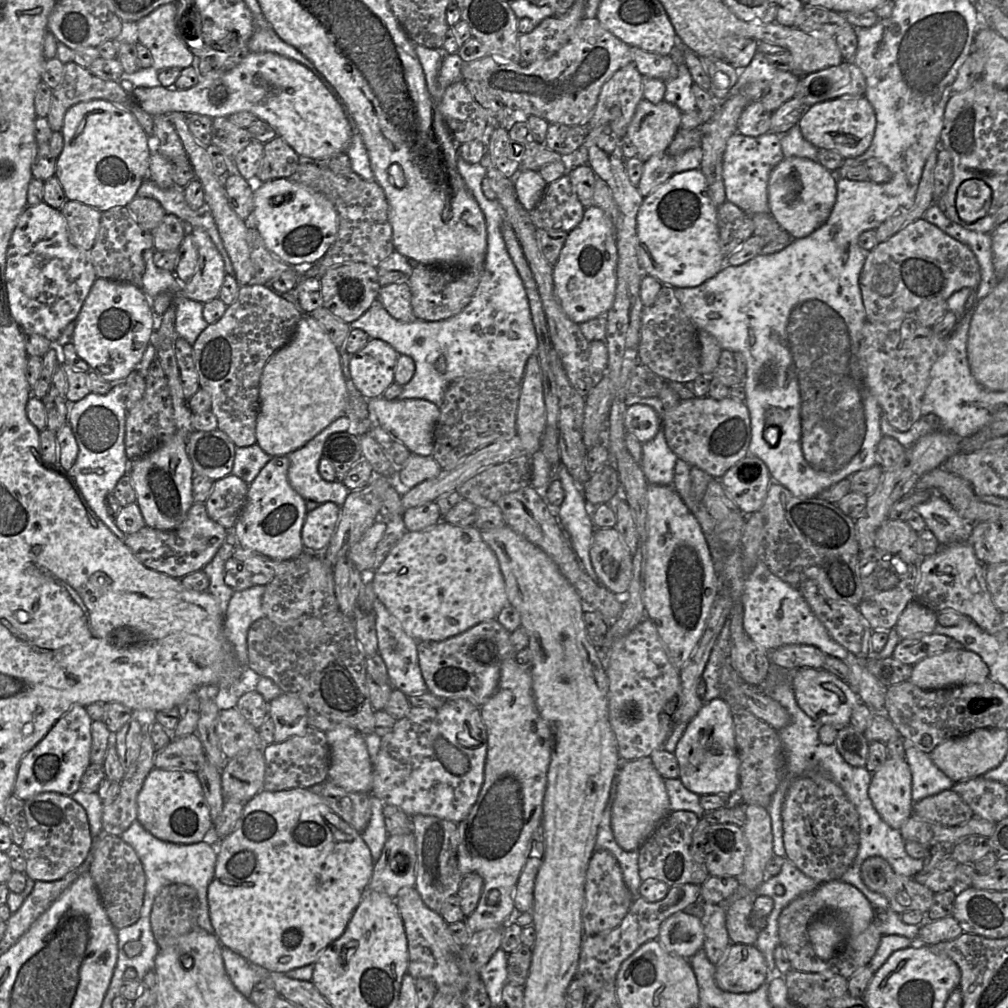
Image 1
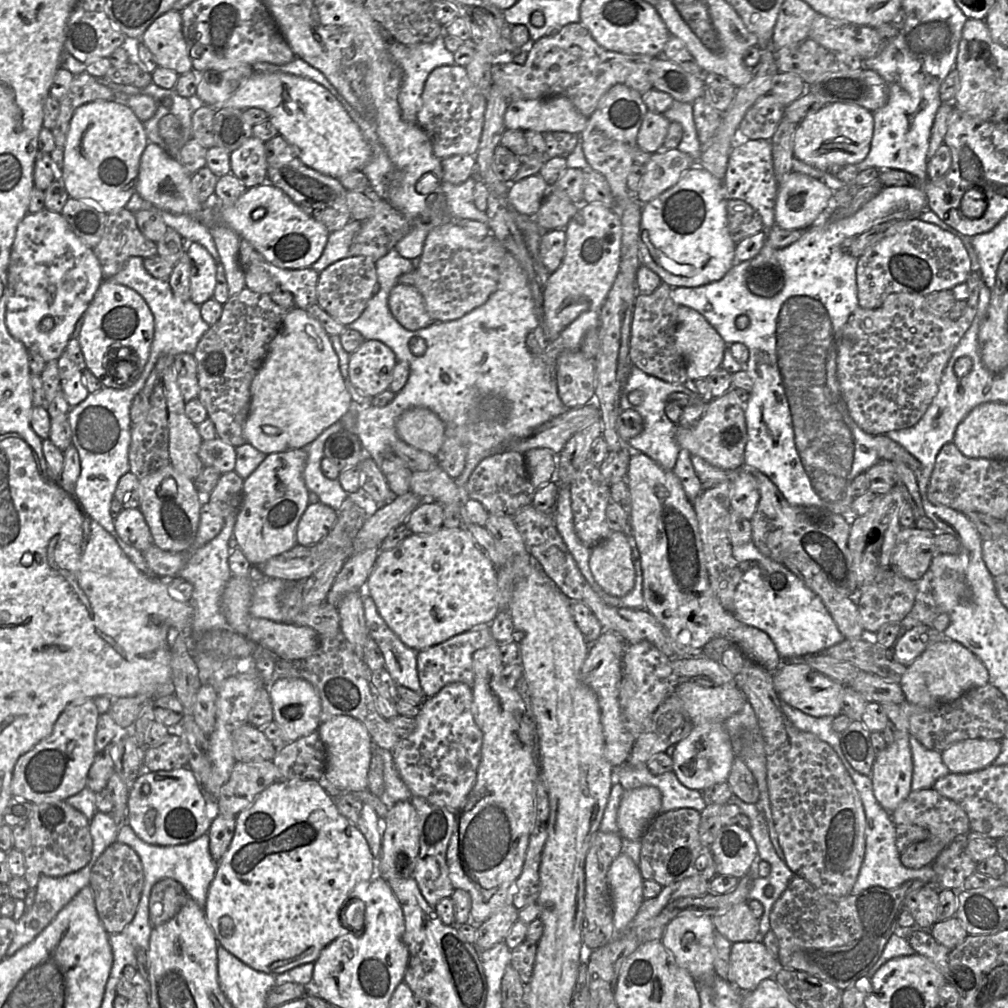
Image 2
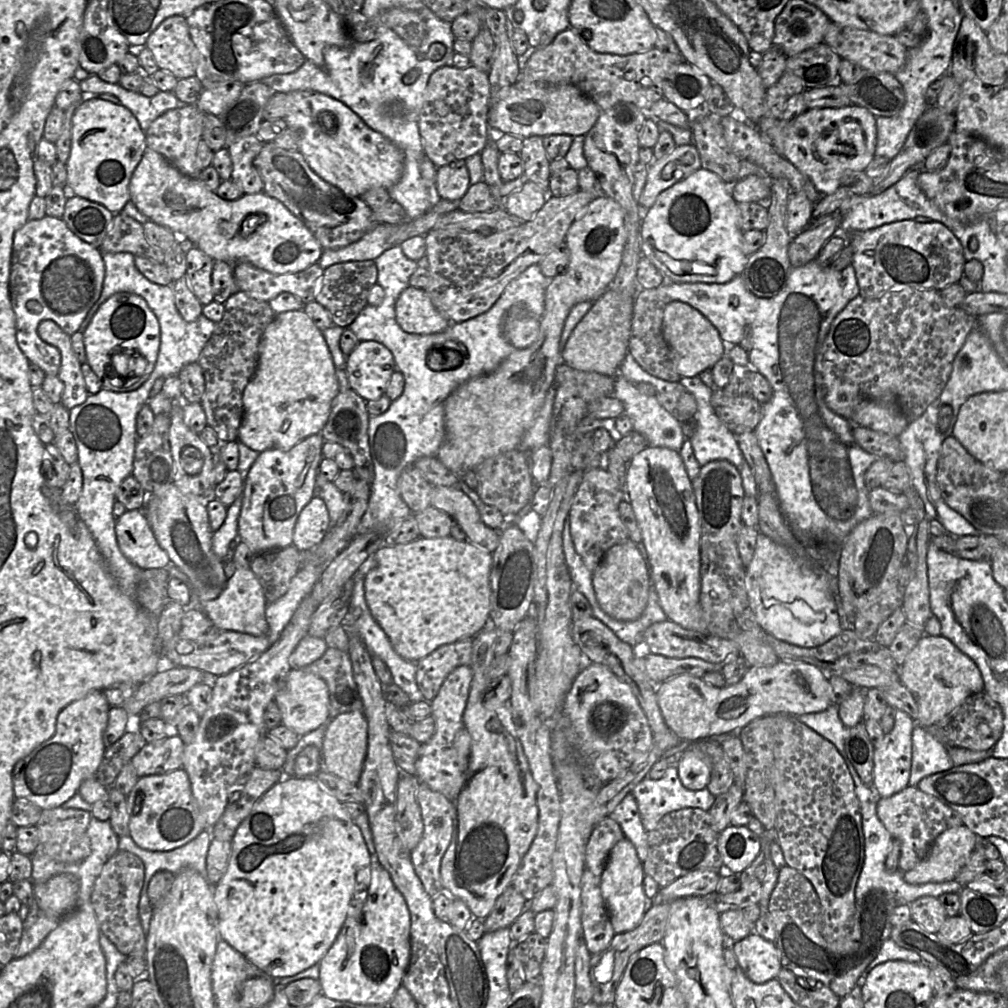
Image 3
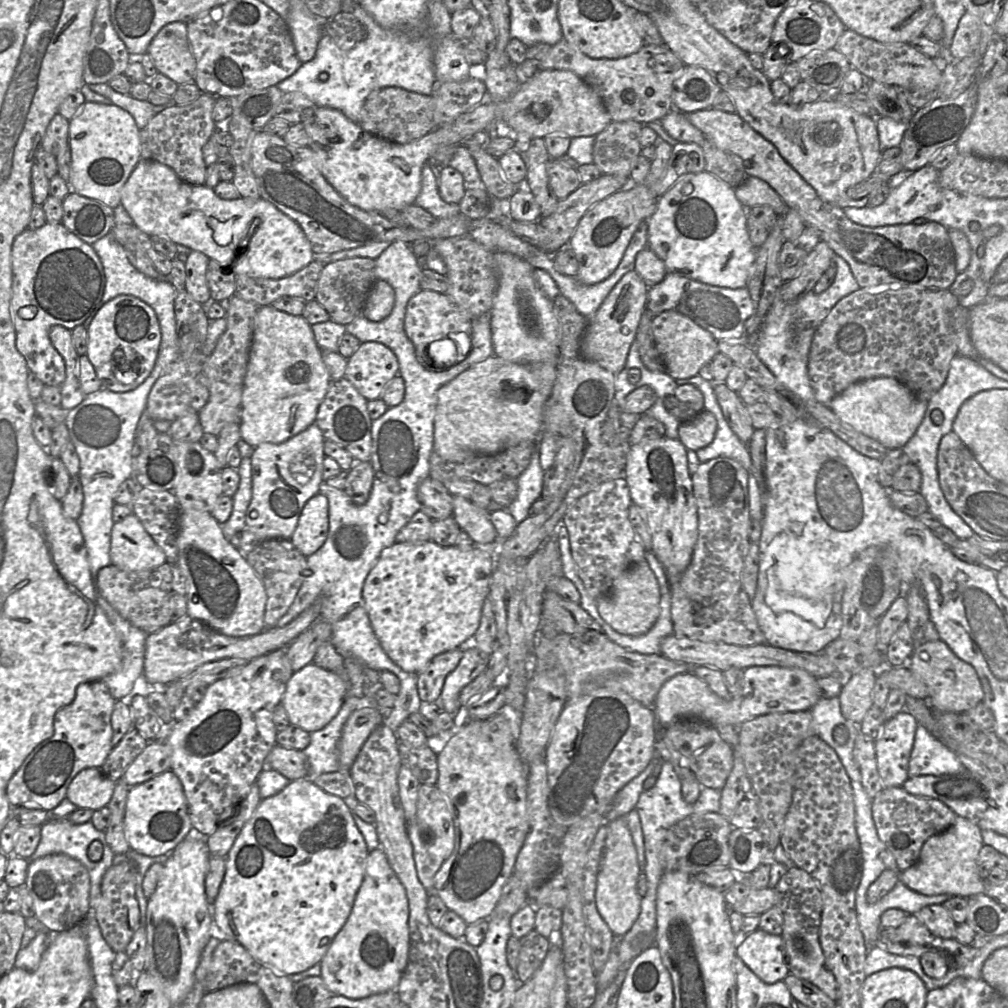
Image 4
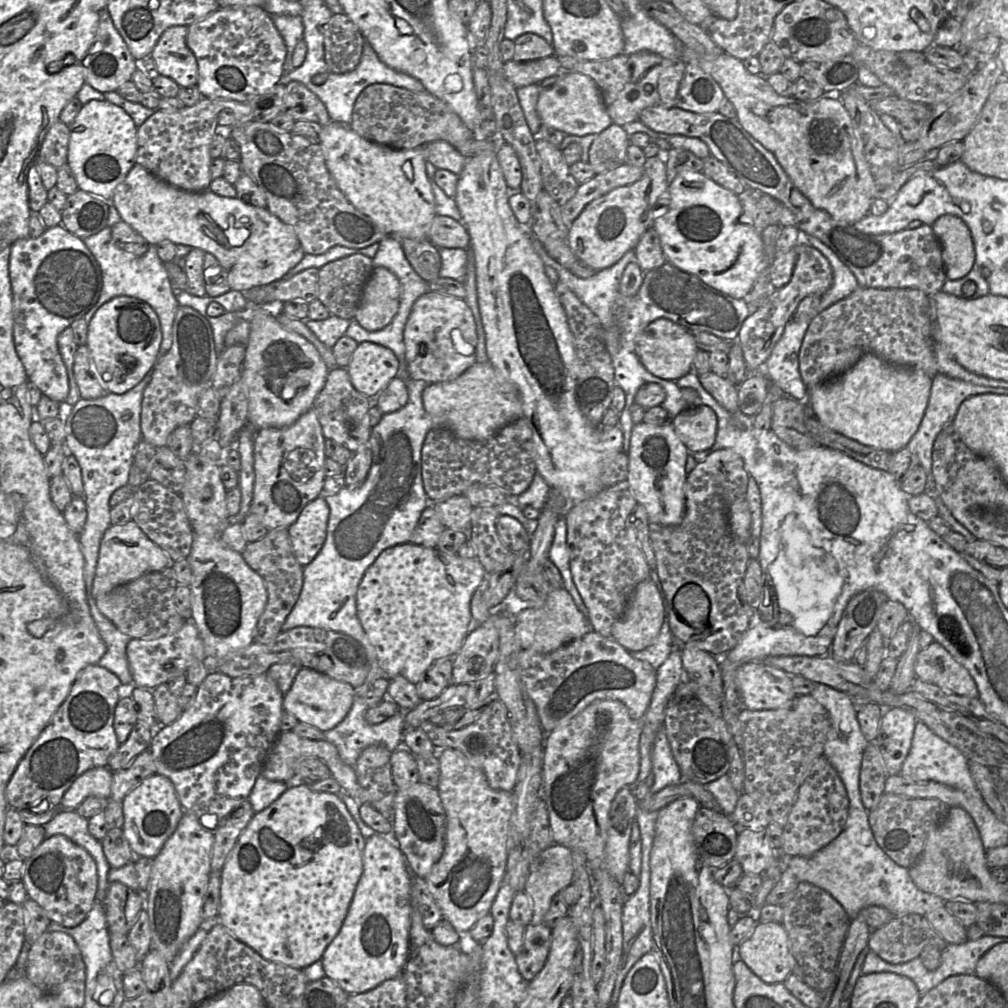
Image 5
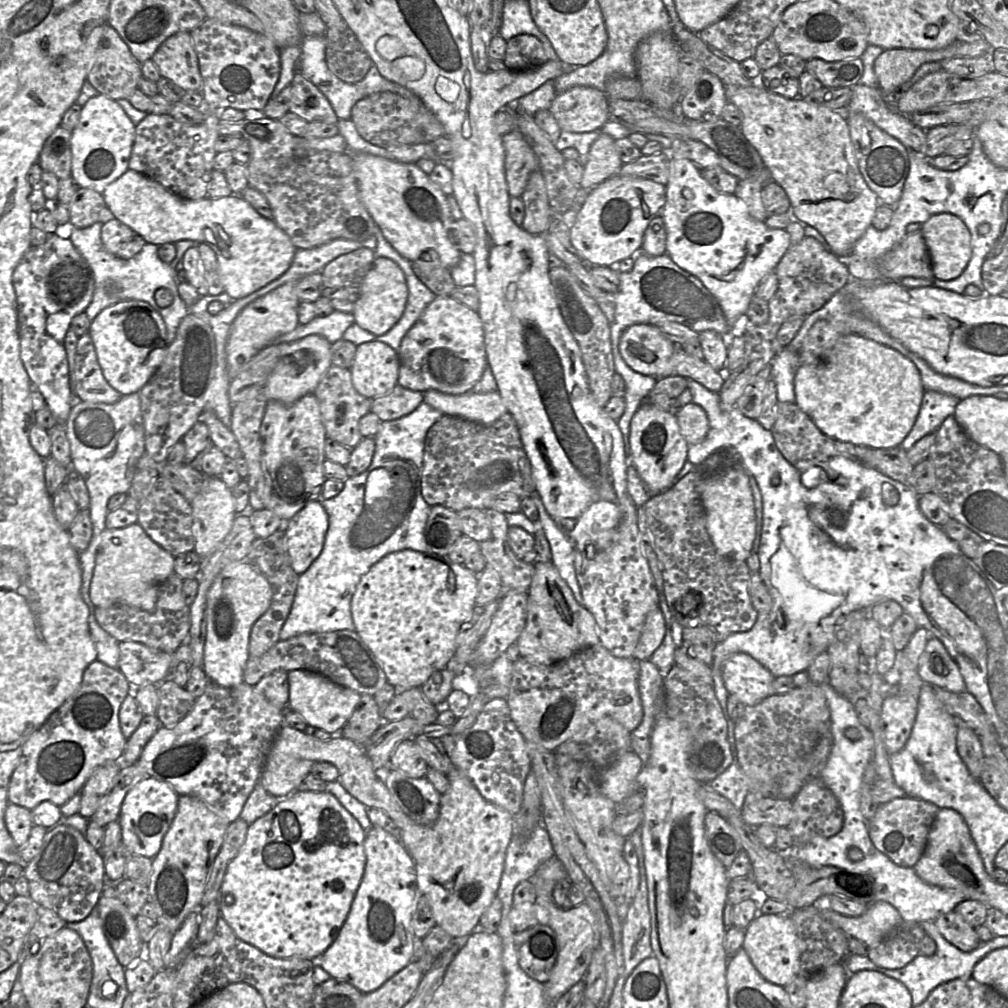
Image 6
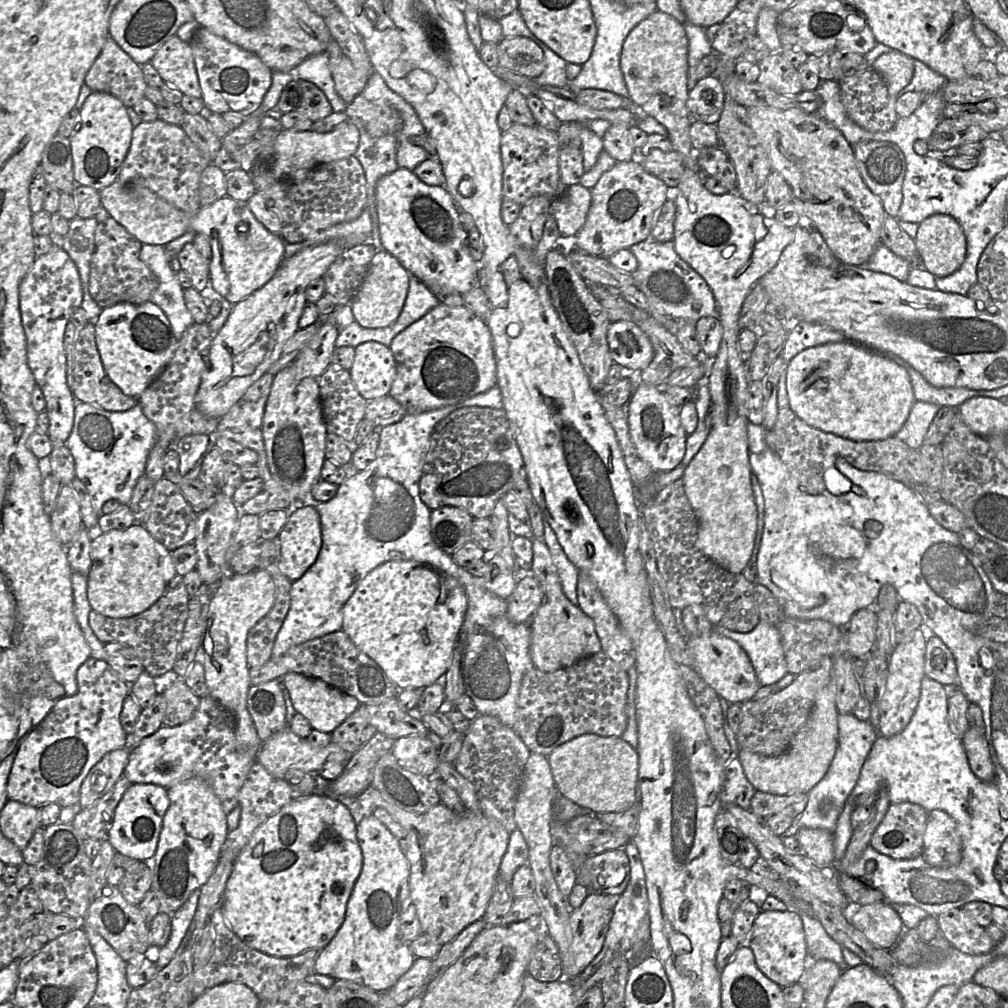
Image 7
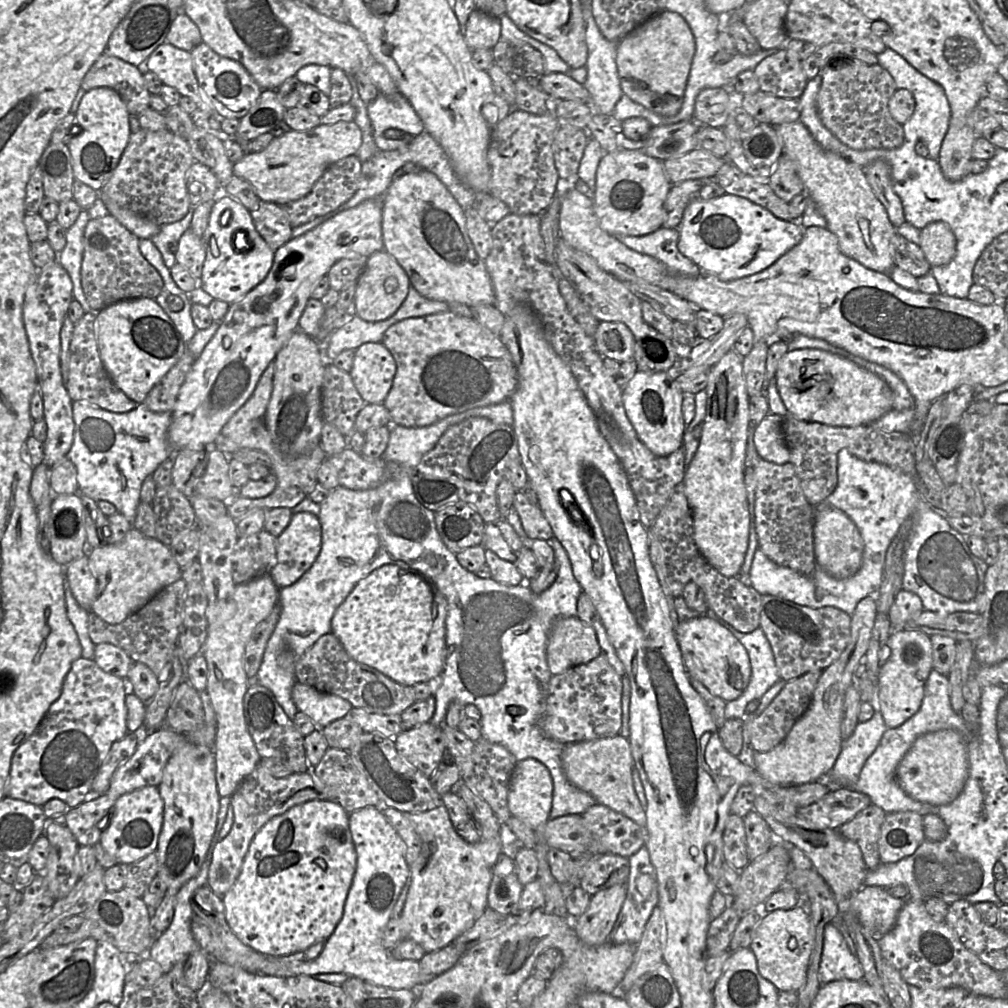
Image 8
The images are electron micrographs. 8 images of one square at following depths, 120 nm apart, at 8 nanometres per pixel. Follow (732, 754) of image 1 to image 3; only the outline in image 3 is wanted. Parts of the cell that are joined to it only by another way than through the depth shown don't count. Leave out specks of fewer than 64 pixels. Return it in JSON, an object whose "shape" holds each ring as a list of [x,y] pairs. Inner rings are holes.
{"shape":[[[696,743],[681,753],[676,762],[679,779],[689,790],[701,790],[707,787],[711,774],[711,761]]]}

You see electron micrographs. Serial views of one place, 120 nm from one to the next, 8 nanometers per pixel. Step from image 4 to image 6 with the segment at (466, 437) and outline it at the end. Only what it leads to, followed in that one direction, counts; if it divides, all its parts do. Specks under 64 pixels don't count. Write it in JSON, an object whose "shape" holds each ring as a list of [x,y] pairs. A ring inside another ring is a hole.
{"shape":[[[428,390],[423,393],[423,401],[443,415],[461,417],[483,425],[490,425],[508,413],[498,391],[471,391],[461,395],[450,395]]]}

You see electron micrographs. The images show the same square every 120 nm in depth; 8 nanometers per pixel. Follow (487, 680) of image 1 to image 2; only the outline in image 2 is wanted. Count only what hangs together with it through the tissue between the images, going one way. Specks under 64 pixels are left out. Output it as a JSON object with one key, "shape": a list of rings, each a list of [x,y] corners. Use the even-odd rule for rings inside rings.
{"shape":[[[487,625],[458,634],[440,644],[418,651],[417,672],[425,699],[435,696],[444,686],[455,682],[462,682],[473,688],[473,654],[494,640],[490,627]]]}

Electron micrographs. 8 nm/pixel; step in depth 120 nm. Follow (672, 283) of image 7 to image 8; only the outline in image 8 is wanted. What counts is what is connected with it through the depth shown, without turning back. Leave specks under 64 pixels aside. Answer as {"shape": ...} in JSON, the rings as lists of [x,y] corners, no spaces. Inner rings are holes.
{"shape":[[[665,228],[643,236],[613,235],[628,248],[661,261],[673,274],[688,277],[699,276],[702,272],[691,259],[678,249],[679,229]]]}

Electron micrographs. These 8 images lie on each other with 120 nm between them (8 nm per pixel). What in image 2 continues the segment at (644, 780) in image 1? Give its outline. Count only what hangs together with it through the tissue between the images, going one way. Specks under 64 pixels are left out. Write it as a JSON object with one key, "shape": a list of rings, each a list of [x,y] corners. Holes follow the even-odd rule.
{"shape":[[[654,786],[624,790],[617,811],[622,838],[641,840],[650,822],[660,813],[662,796]]]}

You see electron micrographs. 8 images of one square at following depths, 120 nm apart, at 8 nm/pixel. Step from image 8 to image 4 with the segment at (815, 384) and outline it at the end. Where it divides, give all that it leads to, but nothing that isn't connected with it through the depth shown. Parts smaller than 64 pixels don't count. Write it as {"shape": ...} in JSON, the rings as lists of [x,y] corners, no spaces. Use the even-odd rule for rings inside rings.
{"shape":[[[879,377],[856,382],[838,394],[828,407],[856,431],[878,441],[888,450],[902,448],[921,424],[928,400],[913,393],[891,377]]]}

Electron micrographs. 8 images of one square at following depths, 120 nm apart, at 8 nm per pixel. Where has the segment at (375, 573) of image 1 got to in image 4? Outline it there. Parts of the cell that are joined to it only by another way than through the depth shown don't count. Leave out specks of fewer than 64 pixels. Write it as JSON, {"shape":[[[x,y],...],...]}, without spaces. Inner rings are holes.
{"shape":[[[430,540],[421,543],[395,542],[391,546],[383,549],[364,581],[362,597],[373,631],[389,658],[405,672],[420,673],[435,656],[456,648],[465,648],[466,644],[470,644],[480,624],[484,600],[490,592],[494,562],[496,560],[492,553],[477,547],[471,550],[461,550],[456,545],[442,547]]]}

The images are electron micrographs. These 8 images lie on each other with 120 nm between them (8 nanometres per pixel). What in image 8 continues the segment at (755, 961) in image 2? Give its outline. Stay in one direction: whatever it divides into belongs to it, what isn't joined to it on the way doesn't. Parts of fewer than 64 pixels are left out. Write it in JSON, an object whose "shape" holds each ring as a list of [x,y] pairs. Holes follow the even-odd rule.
{"shape":[[[797,905],[794,908],[777,909],[768,912],[757,924],[750,949],[755,954],[760,975],[770,981],[778,991],[798,992],[805,983],[810,956],[815,943],[815,929],[806,910]]]}

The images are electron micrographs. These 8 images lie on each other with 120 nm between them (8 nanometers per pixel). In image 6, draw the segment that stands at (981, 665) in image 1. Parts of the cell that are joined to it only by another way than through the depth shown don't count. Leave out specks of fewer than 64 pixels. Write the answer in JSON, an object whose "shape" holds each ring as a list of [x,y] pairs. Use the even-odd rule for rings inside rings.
{"shape":[[[935,636],[927,641],[919,658],[918,674],[924,683],[950,692],[962,692],[966,689],[958,664]]]}

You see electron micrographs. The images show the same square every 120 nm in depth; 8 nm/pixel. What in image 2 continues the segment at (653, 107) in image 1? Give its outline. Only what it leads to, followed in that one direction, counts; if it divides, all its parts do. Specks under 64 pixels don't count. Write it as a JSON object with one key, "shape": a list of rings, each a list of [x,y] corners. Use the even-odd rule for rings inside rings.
{"shape":[[[648,111],[638,133],[638,147],[650,154],[661,151],[670,123],[663,114]]]}

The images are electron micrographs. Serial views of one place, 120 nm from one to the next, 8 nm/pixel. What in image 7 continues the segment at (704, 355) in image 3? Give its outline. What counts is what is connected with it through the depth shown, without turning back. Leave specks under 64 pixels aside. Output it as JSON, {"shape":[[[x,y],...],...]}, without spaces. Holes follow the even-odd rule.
{"shape":[[[633,322],[611,323],[607,341],[613,361],[630,372],[641,372],[653,360],[654,348],[651,340]]]}

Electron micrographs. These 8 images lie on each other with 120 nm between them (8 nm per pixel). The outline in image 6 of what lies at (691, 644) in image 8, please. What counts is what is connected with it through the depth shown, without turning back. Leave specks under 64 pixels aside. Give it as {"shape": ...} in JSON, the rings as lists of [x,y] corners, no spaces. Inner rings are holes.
{"shape":[[[734,653],[722,662],[722,676],[729,694],[736,695],[746,706],[760,703],[770,695],[773,695],[772,683],[775,677],[761,663],[746,653]]]}

